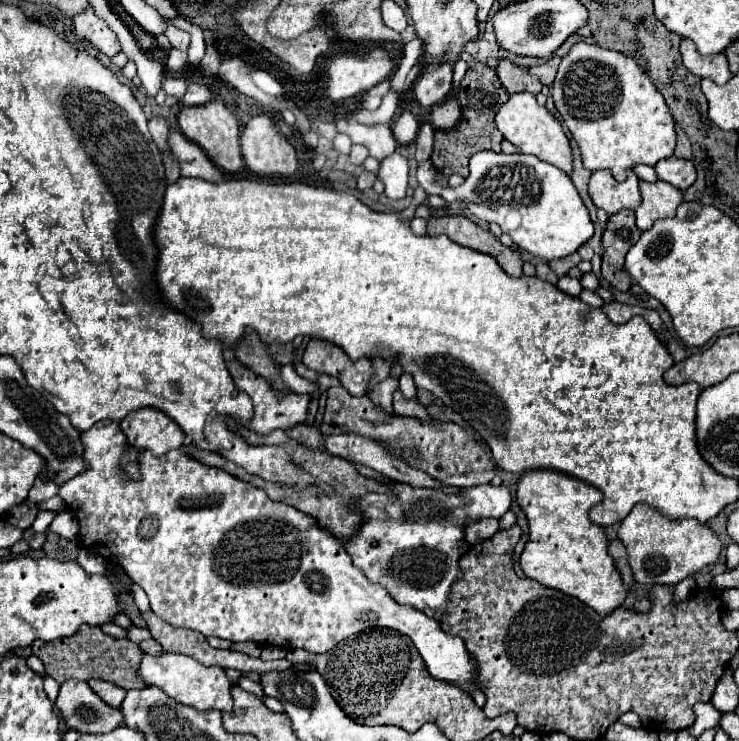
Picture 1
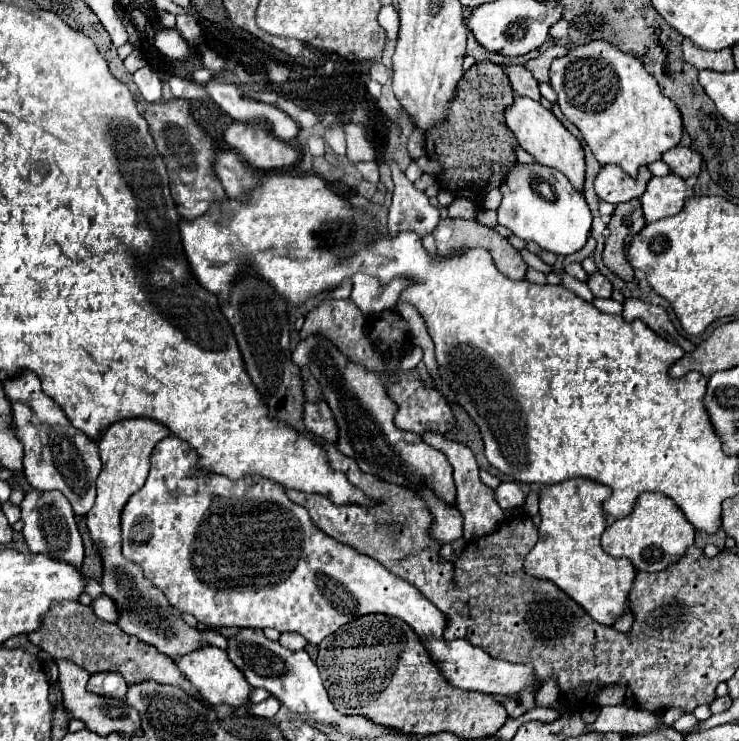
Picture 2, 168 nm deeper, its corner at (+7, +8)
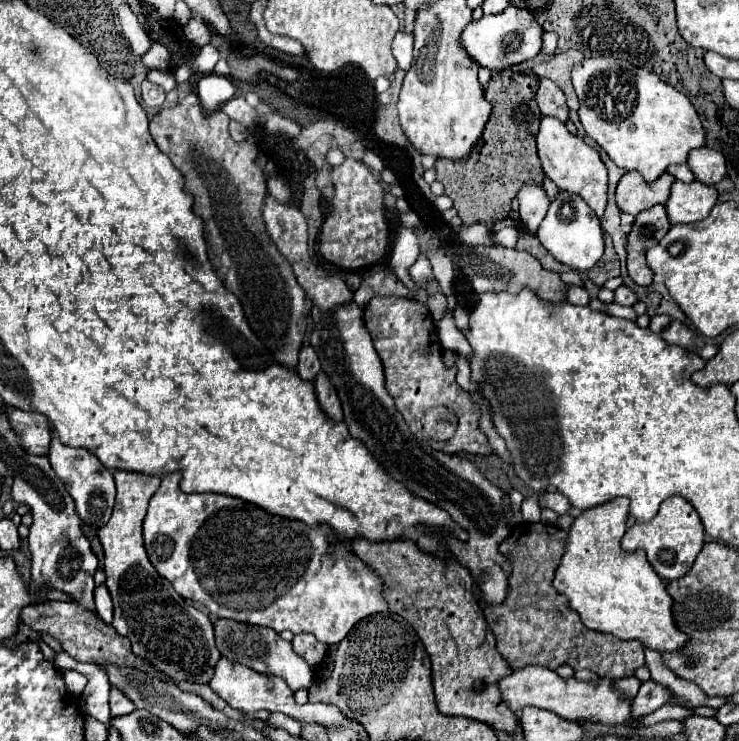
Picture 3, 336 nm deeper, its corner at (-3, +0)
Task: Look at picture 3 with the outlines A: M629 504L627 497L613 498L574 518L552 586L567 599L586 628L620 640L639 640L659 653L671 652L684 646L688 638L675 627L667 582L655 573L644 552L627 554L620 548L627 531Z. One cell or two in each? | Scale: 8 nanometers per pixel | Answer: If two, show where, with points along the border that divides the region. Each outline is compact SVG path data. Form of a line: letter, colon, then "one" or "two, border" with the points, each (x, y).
A: one

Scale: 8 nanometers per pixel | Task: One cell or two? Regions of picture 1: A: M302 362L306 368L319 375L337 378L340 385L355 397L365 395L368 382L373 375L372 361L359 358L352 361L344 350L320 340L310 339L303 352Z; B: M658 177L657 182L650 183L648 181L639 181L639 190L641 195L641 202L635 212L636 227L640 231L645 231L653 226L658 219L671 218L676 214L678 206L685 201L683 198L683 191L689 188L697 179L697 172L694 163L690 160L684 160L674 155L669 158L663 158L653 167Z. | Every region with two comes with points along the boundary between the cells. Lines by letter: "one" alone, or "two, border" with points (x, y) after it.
A: one
B: two, border (658, 181), (667, 181), (682, 191)

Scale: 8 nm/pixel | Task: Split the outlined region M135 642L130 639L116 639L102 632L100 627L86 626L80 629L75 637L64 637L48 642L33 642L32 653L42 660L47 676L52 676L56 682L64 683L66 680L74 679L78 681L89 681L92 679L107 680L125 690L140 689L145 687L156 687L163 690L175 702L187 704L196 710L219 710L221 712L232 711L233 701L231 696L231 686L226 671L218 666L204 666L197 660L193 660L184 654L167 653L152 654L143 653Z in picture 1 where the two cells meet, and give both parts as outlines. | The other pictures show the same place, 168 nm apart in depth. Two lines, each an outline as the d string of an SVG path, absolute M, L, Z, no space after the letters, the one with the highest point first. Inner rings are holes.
M86 626L80 629L75 637L64 637L48 642L33 642L32 653L42 660L47 676L56 682L66 680L89 681L92 679L107 680L125 690L145 688L144 683L136 675L143 650L130 639L116 639L102 632L100 627Z
M164 652L153 656L143 653L136 675L145 687L156 687L156 689L163 690L175 702L187 704L196 710L232 711L231 686L233 684L228 680L226 671L218 666L204 666L184 654Z

